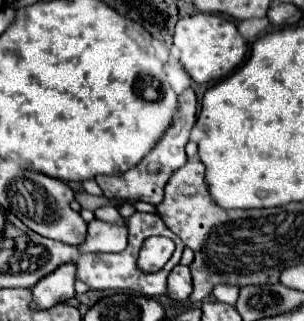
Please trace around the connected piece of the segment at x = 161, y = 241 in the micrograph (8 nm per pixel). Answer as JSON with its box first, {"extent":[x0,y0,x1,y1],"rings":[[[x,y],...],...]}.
{"extent":[137,236,175,272],"rings":[[[151,236],[143,242],[143,256],[139,256],[137,264],[141,272],[159,272],[165,262],[171,258],[175,250],[175,244],[169,238],[159,238],[159,236]]]}

